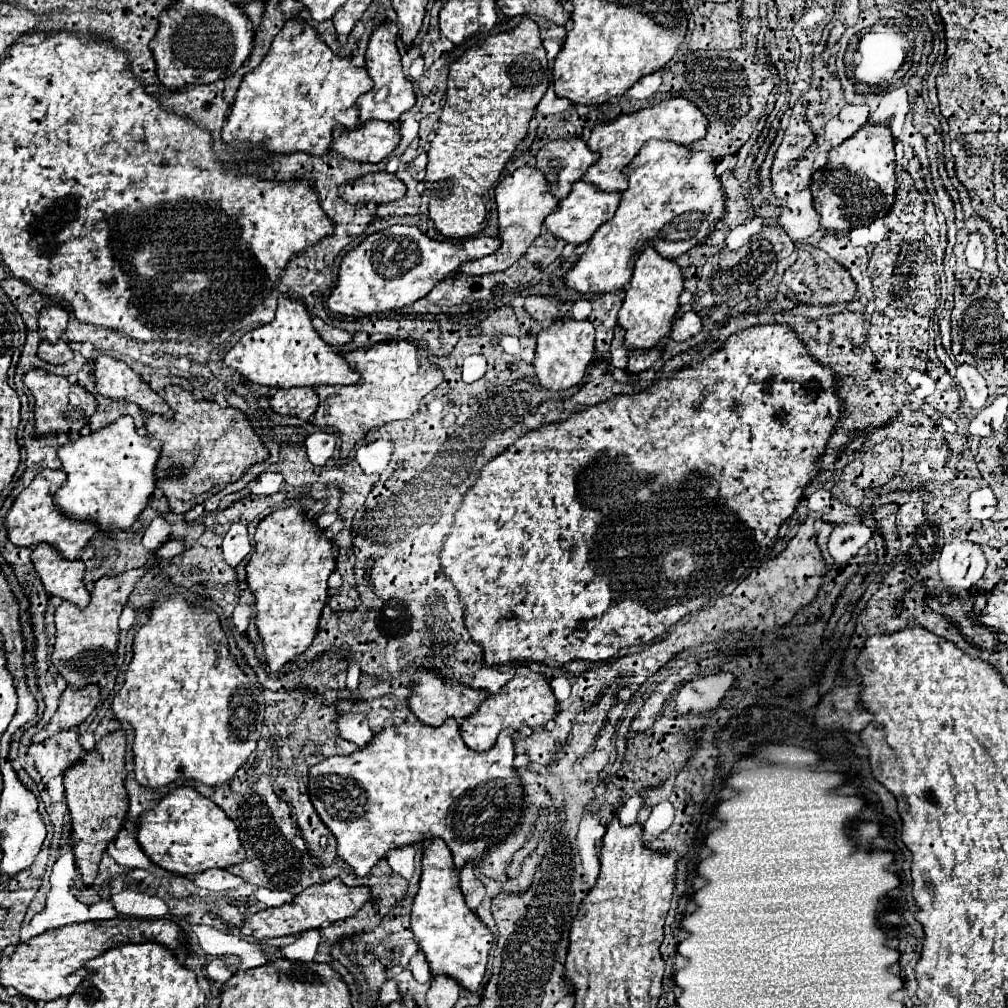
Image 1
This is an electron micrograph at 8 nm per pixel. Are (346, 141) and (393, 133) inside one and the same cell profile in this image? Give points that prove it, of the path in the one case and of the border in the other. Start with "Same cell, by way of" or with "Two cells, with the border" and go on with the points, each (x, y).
Same cell, by way of (353, 153), (364, 146), (367, 133)

